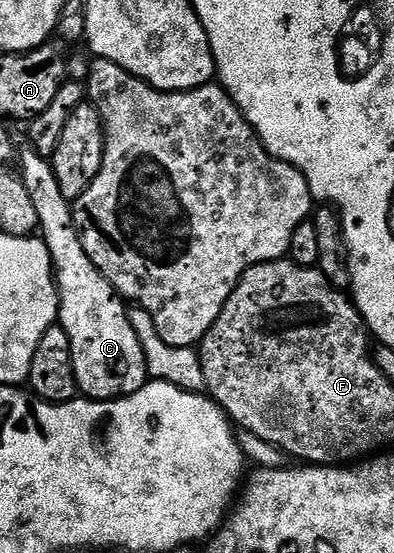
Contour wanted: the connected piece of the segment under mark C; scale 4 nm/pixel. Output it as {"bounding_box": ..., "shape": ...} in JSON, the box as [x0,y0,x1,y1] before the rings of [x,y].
{"bounding_box":[17,145,149,401],"shape":[[[27,145],[17,155],[17,167],[25,181],[25,189],[29,189],[29,198],[37,205],[39,231],[44,245],[49,249],[51,266],[55,269],[55,281],[59,288],[59,317],[58,326],[69,333],[69,345],[73,353],[73,373],[80,392],[86,398],[96,401],[110,401],[122,399],[125,395],[132,395],[142,389],[149,376],[145,353],[141,349],[141,341],[137,341],[137,333],[133,329],[129,318],[129,307],[121,298],[115,286],[107,280],[89,261],[89,253],[85,253],[85,245],[81,245],[79,231],[75,227],[75,212],[72,204],[61,193],[61,185],[57,185],[57,173],[51,168],[51,160],[46,155],[35,151]]]}

